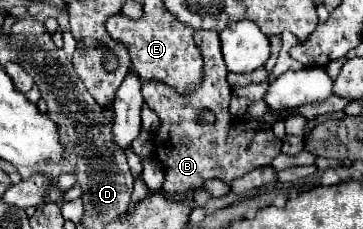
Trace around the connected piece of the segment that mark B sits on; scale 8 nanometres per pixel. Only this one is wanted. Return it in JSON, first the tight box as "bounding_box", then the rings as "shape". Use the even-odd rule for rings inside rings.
{"bounding_box":[145,30,281,194],"shape":[[[198,30],[194,33],[194,40],[203,56],[203,82],[197,90],[187,92],[187,94],[179,94],[169,88],[167,84],[159,82],[159,80],[147,80],[145,82],[145,102],[149,104],[149,108],[159,116],[159,128],[153,134],[153,156],[157,156],[157,160],[163,164],[163,174],[165,174],[165,182],[163,182],[163,192],[167,194],[185,194],[187,190],[197,190],[203,186],[205,180],[209,178],[219,178],[223,182],[233,182],[241,176],[245,176],[247,172],[251,172],[257,166],[269,166],[273,162],[273,158],[277,154],[281,154],[281,140],[273,134],[271,128],[261,128],[261,130],[243,130],[241,122],[243,120],[235,120],[229,114],[229,102],[233,96],[233,90],[227,82],[227,68],[223,62],[223,54],[221,54],[221,42],[219,42],[219,32],[217,30]],[[201,108],[211,108],[215,110],[217,122],[211,126],[199,126],[197,122],[197,112]]]}

